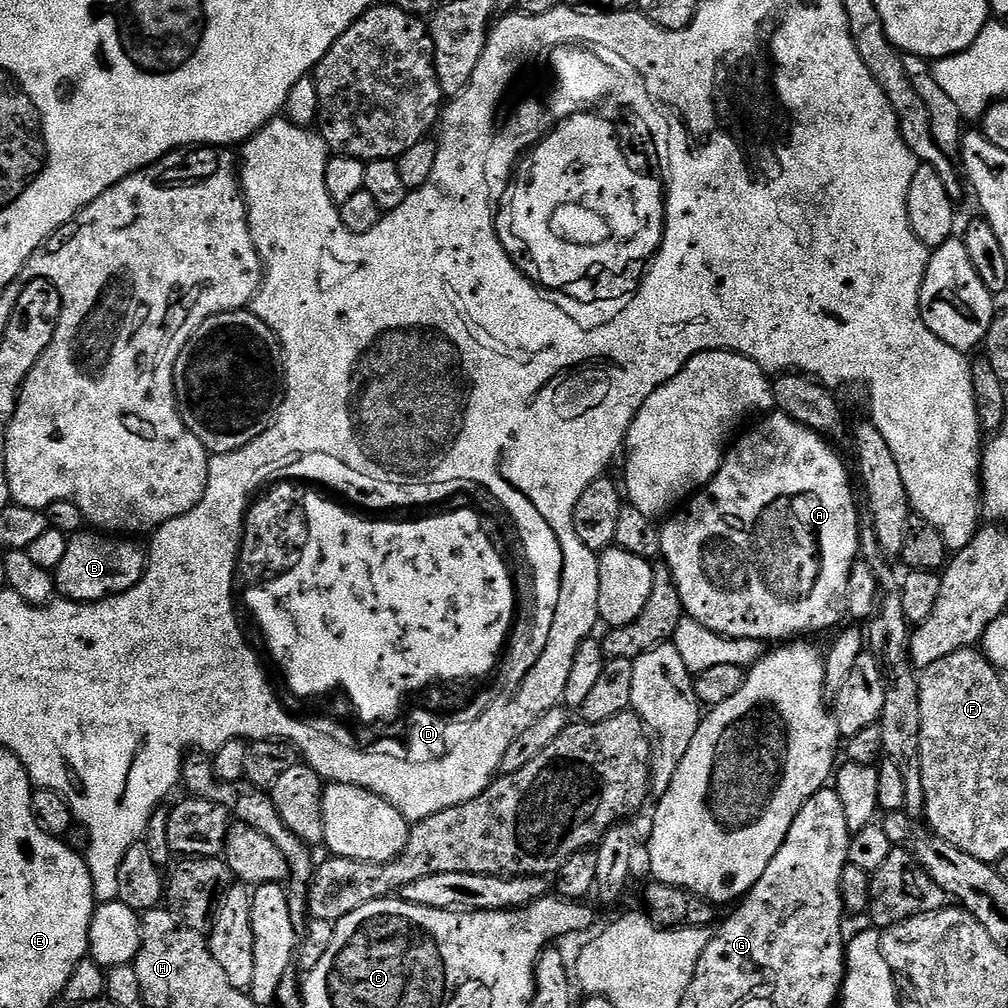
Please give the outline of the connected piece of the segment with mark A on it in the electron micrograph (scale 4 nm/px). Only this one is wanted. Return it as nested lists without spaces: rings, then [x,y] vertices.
[[[779,410],[765,415],[761,420],[764,421],[754,425],[744,437],[741,435],[725,451],[718,474],[714,474],[711,482],[695,493],[679,509],[680,516],[673,515],[663,521],[660,528],[660,537],[662,538],[660,556],[663,563],[667,564],[669,570],[672,571],[672,577],[678,586],[678,594],[682,598],[682,606],[687,619],[698,622],[702,626],[706,626],[706,630],[714,630],[714,634],[726,636],[730,640],[750,638],[761,642],[769,642],[768,640],[788,642],[793,638],[807,637],[804,636],[807,632],[820,632],[823,628],[832,627],[835,629],[841,623],[839,620],[845,619],[848,611],[846,590],[850,582],[852,568],[858,563],[860,556],[862,517],[860,517],[859,510],[856,509],[856,492],[851,488],[852,480],[848,477],[848,468],[844,465],[843,458],[832,449],[835,447],[825,437],[806,426],[802,426],[794,418],[784,415]]]

